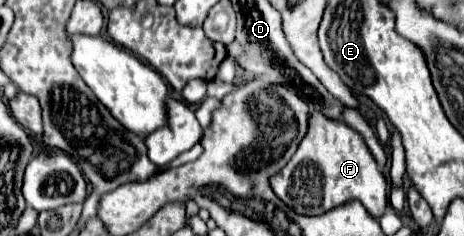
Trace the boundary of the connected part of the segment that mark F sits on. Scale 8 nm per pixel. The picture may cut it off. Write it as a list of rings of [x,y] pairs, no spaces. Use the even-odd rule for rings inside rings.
[[[311,112],[309,132],[301,140],[291,160],[271,176],[273,192],[297,214],[319,216],[349,200],[359,200],[373,218],[379,218],[387,208],[387,182],[377,168],[375,158],[365,146],[359,132],[343,124],[341,120],[323,118],[319,112]]]

